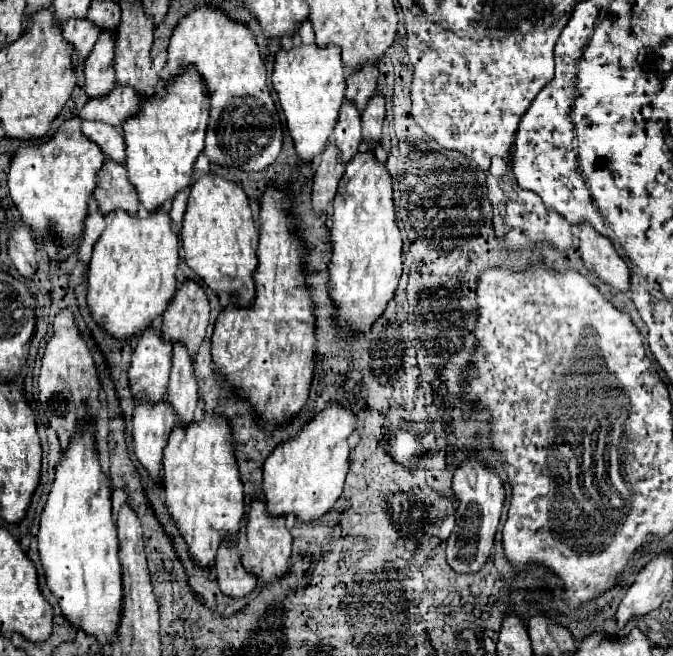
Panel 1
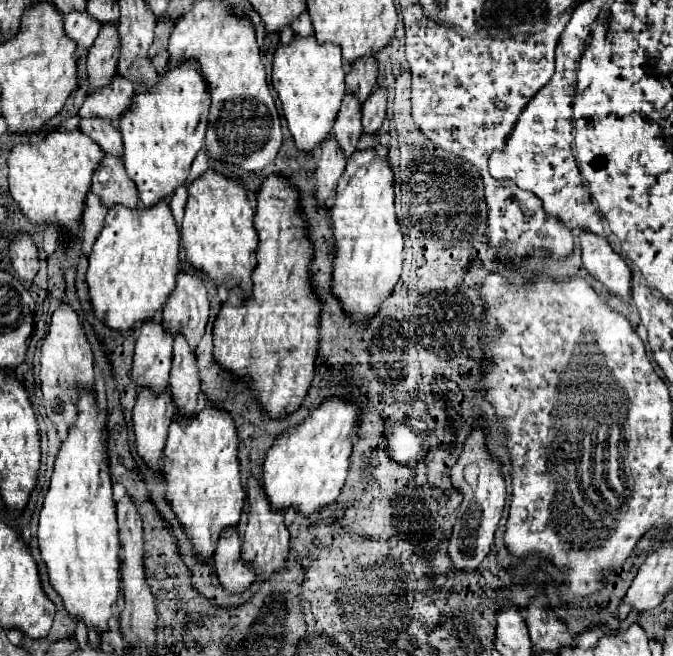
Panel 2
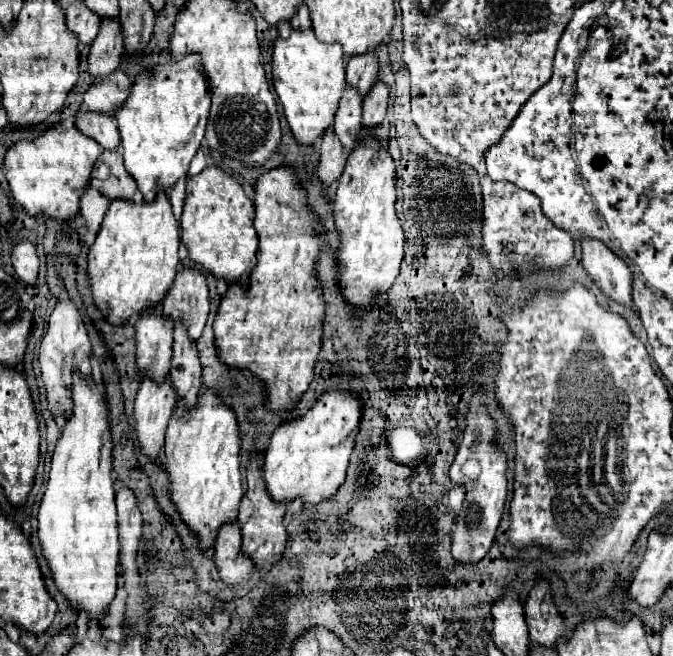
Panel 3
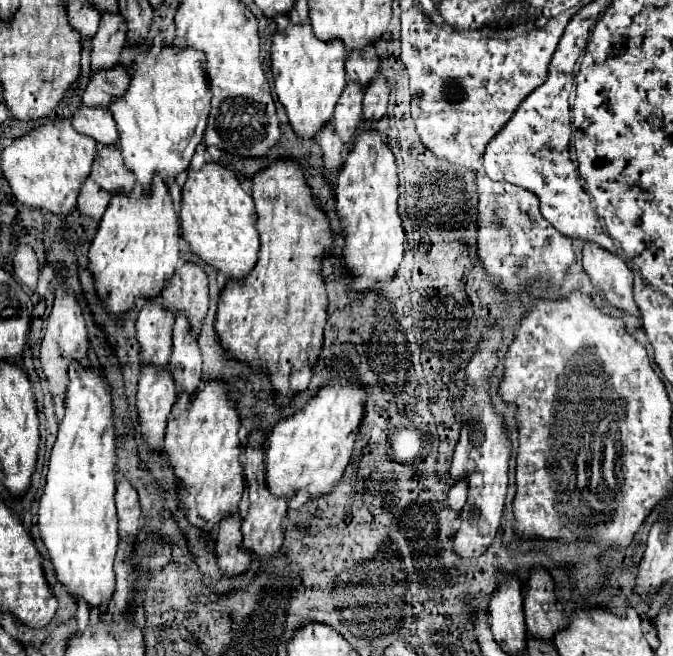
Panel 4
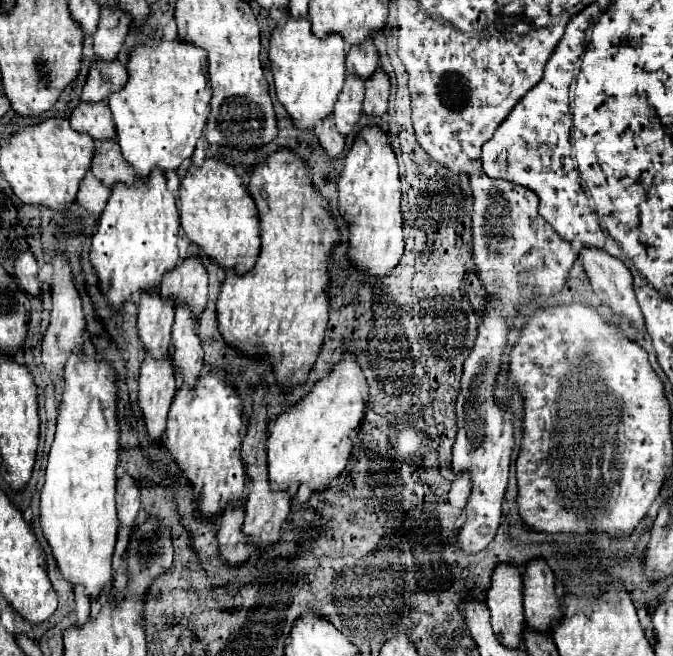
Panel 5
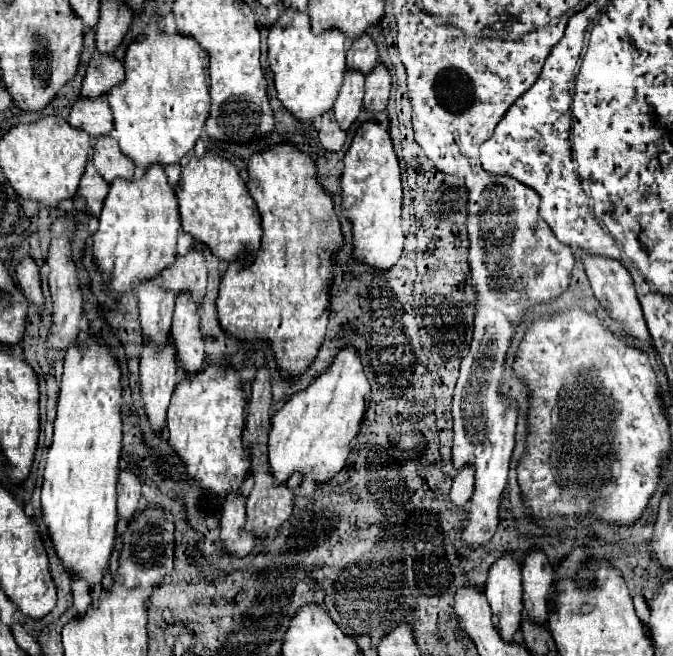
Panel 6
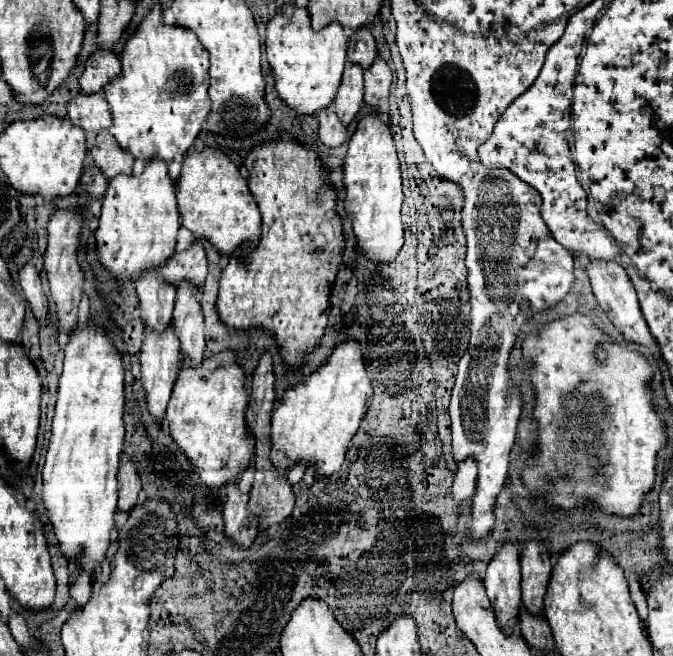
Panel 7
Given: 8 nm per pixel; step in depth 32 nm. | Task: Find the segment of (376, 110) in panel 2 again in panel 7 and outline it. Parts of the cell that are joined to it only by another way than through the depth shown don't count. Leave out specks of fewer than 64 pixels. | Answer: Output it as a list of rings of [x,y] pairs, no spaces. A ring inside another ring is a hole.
[[[380,54],[374,60],[374,66],[370,66],[370,70],[364,70],[364,82],[366,82],[364,102],[376,108],[378,100],[388,96],[388,90],[390,90],[390,84],[392,84],[392,70],[382,60]]]

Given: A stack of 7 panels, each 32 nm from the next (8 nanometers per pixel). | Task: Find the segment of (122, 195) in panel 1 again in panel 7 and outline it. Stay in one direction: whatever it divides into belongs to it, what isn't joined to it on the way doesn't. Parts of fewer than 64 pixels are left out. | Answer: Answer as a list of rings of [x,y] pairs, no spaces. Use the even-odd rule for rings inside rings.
[[[102,130],[102,134],[96,136],[96,144],[92,146],[90,154],[92,154],[92,160],[96,162],[96,166],[108,178],[112,178],[114,174],[132,174],[134,156],[126,154],[126,150],[122,150],[122,146],[118,146],[116,138],[108,130]]]

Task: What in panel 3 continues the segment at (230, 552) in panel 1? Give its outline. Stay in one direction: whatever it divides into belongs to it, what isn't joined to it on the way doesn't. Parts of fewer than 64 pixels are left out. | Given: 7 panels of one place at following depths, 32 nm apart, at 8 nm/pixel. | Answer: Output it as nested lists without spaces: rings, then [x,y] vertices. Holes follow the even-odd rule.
[[[226,522],[216,538],[216,566],[226,584],[240,584],[250,578],[254,562],[242,554],[242,534],[238,522]]]

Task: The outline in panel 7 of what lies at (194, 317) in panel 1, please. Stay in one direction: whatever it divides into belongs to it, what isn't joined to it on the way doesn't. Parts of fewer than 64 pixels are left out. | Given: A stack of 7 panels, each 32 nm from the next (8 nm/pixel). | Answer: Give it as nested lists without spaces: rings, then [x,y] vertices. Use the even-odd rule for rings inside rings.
[[[194,240],[186,250],[176,250],[170,256],[170,262],[166,262],[160,272],[162,278],[170,284],[178,284],[180,280],[192,280],[196,286],[204,284],[206,278],[206,252],[202,246],[202,240]]]

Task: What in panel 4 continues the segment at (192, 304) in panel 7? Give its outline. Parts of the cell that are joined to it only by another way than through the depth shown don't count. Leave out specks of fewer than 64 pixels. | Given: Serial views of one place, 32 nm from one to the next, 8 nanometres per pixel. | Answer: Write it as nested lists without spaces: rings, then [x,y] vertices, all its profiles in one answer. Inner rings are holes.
[[[176,314],[170,370],[180,390],[190,394],[202,380],[202,350],[198,346],[198,336],[190,334],[190,322],[186,322],[186,314]]]

